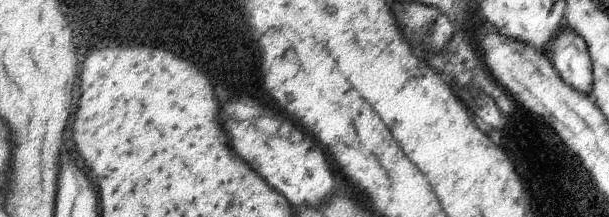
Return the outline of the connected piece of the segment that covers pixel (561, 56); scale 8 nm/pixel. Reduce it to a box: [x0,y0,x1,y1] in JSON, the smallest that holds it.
[547,24,593,96]

